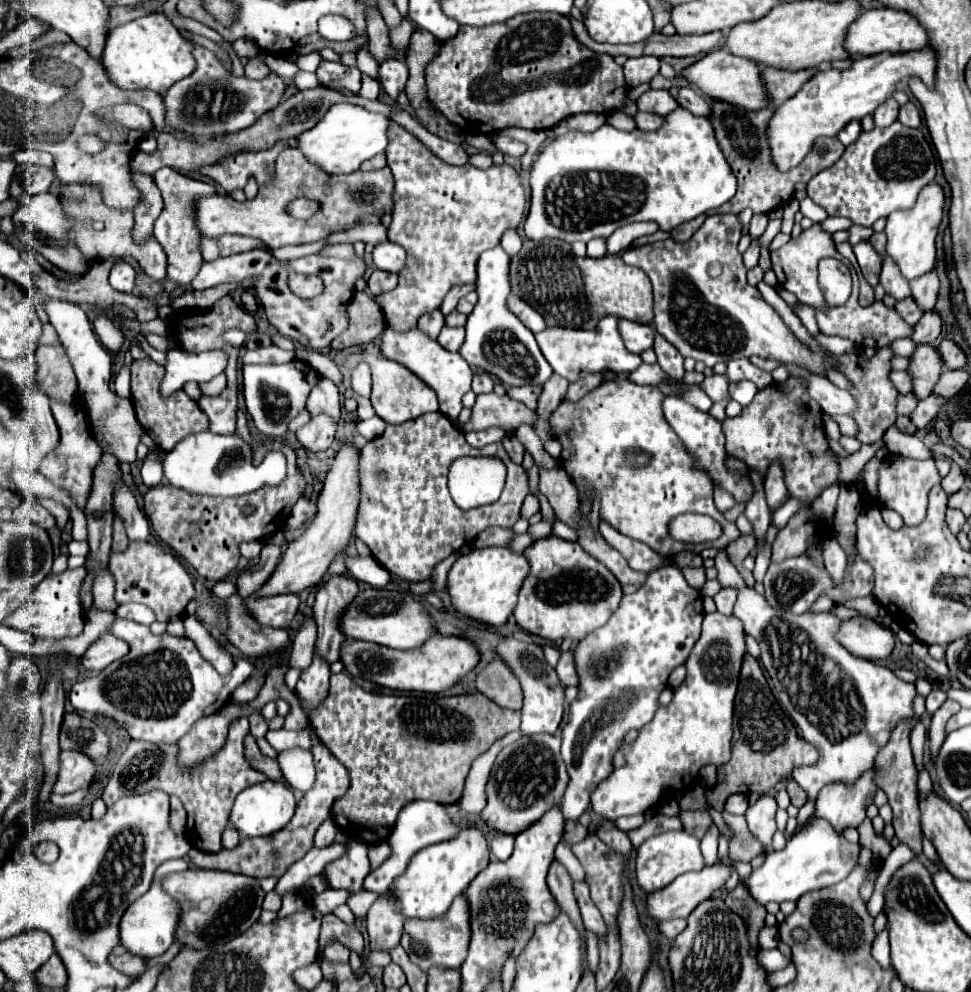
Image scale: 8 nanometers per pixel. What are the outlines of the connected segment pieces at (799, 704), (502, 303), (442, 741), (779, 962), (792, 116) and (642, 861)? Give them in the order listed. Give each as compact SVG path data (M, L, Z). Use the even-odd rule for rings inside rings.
M726 547L716 555L716 569L722 587L736 587L740 591L734 615L744 623L744 631L760 643L760 663L772 679L776 699L796 721L804 741L818 749L818 763L814 767L794 769L794 779L810 799L816 799L818 791L828 783L854 783L872 767L880 747L886 745L890 731L900 719L912 719L914 714L926 712L925 698L916 696L914 685L898 679L890 669L858 659L838 645L834 633L838 631L840 619L832 613L794 615L778 613L770 607L762 595L744 585L728 559ZM776 659L780 659L780 667L776 667Z
M496 245L488 249L478 259L478 279L476 279L476 293L478 303L474 311L468 315L466 323L466 339L460 349L464 361L472 367L482 369L500 379L502 385L544 385L544 381L552 375L550 365L544 361L536 339L530 329L522 325L522 321L506 309L506 297L510 295L510 281L508 281L508 253Z
M342 671L330 679L328 697L310 713L312 727L328 751L346 765L350 789L334 801L332 819L348 835L364 843L382 843L390 835L400 809L414 799L430 799L442 805L456 803L462 797L464 781L472 761L486 753L490 745L520 727L520 711L502 709L480 693L438 697L438 695L382 695L358 687Z
M762 949L760 951L762 955L760 955L760 963L768 969L768 971L780 971L780 969L784 969L786 965L790 965L790 959L786 957L786 955L782 955L778 949Z
M930 47L908 53L878 53L872 57L860 57L846 71L826 69L816 71L802 89L782 103L772 115L770 125L766 127L766 135L770 139L770 157L774 157L774 165L786 171L802 163L802 159L810 153L814 141L818 137L836 137L838 131L850 123L852 119L862 119L868 113L874 113L878 105L892 97L894 89L918 75L926 85L934 83L936 73L936 55Z
M668 831L656 837L650 837L638 847L636 855L636 881L638 885L646 891L658 891L670 885L678 875L688 873L688 871L702 871L704 869L704 859L700 853L700 841L686 833L686 831Z

